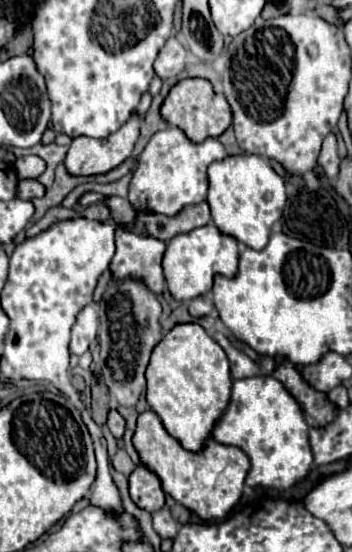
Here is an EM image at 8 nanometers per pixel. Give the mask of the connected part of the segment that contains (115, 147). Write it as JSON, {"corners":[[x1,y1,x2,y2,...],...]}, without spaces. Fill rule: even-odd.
{"corners":[[132,113,132,117,106,139,94,137,74,137,66,155,66,169,72,175,98,175,108,173,124,159,130,157,134,143,140,133,140,115]]}

